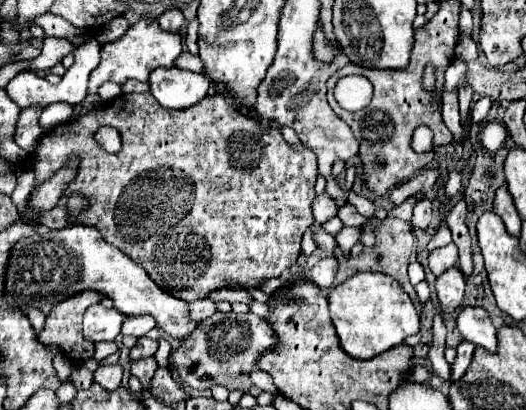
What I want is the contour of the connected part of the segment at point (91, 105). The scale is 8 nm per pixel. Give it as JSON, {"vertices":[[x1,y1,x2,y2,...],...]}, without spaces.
{"vertices":[[141,18,121,38,117,38,115,42,103,44,103,48,101,48,101,62,99,62,97,70,93,70,93,74,89,76,88,94,83,102,74,107,72,118,80,117,103,105,103,101,97,93,99,86,103,82,123,84,129,78,135,78,139,82,147,82,149,74,155,68,159,68,159,66,161,68,171,68,179,54,181,54,181,36,179,34,161,30,157,20]]}

